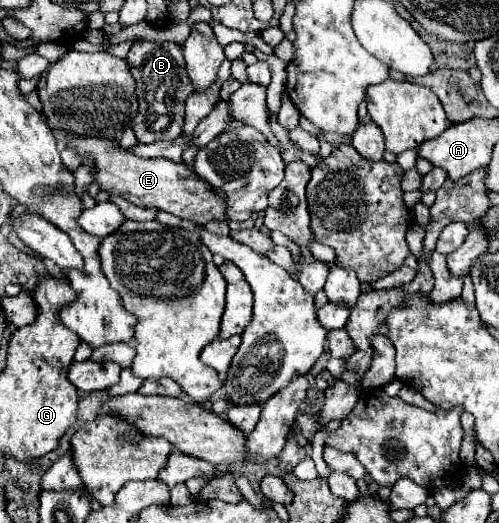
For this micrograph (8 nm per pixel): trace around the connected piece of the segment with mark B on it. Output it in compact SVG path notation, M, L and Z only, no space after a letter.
M134 41L128 51L128 65L136 79L138 115L132 119L132 129L140 143L172 141L184 127L184 101L192 85L186 75L182 47L178 43L150 43Z

